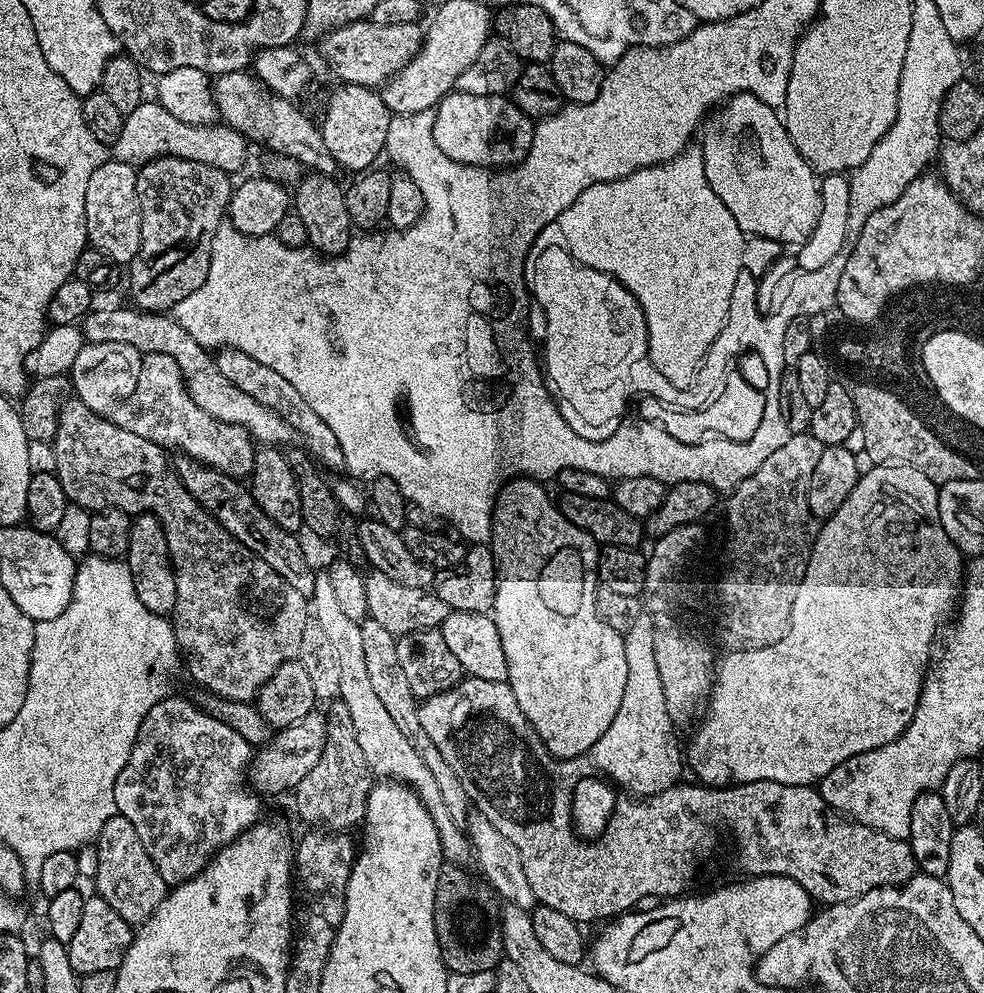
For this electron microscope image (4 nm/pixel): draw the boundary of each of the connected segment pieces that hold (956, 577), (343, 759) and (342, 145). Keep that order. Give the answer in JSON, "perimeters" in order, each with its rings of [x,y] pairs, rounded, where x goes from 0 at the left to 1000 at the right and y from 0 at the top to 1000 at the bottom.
{"perimeters":[[[[892,467],[883,472],[883,475],[881,472],[875,478],[868,493],[864,493],[864,502],[860,502],[860,506],[856,506],[856,510],[852,510],[852,514],[848,514],[848,518],[832,529],[817,585],[811,590],[811,598],[807,598],[807,610],[803,610],[803,630],[799,638],[795,638],[787,651],[774,651],[774,655],[740,657],[733,665],[731,662],[726,673],[722,704],[717,709],[720,718],[711,734],[704,739],[703,746],[697,749],[697,769],[703,772],[707,780],[704,782],[710,789],[716,792],[743,792],[782,785],[825,792],[856,767],[909,747],[921,735],[921,731],[925,731],[939,690],[941,674],[949,661],[947,648],[951,645],[951,635],[959,623],[962,625],[973,615],[982,564],[957,530],[957,522],[953,518],[955,497],[948,483],[941,481],[937,473],[920,467]]],[[[343,703],[336,706],[332,710],[329,726],[331,751],[327,751],[327,761],[323,763],[319,775],[315,775],[315,779],[311,779],[311,783],[307,783],[307,788],[303,788],[303,792],[299,795],[301,818],[311,829],[317,830],[313,832],[320,832],[325,836],[358,836],[354,834],[360,833],[361,830],[363,833],[369,827],[380,782],[372,771],[372,763],[368,763],[368,751],[364,751],[364,739],[360,739],[360,727],[356,724],[356,715],[352,715],[352,707]]],[[[347,84],[333,97],[333,106],[329,109],[329,125],[324,126],[327,143],[347,170],[365,175],[377,170],[378,165],[390,153],[392,131],[396,131],[399,114],[393,109],[387,94],[381,89],[367,85]]]]}

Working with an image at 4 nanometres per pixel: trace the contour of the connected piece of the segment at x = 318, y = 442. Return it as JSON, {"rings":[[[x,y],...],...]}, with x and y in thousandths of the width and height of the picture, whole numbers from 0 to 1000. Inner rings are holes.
{"rings":[[[226,350],[218,355],[217,362],[222,373],[226,373],[226,377],[230,377],[230,381],[234,381],[238,389],[242,389],[242,393],[254,397],[258,405],[266,405],[266,409],[274,409],[278,417],[289,421],[299,431],[302,440],[306,444],[309,442],[309,447],[313,450],[310,451],[312,458],[316,459],[326,472],[350,471],[348,449],[343,449],[343,441],[340,440],[339,433],[335,433],[335,429],[331,429],[331,425],[323,421],[323,416],[307,402],[307,397],[303,397],[300,389],[295,389],[292,381],[287,381],[287,377],[274,373],[274,369],[254,361],[254,356],[246,356],[246,352]]]}

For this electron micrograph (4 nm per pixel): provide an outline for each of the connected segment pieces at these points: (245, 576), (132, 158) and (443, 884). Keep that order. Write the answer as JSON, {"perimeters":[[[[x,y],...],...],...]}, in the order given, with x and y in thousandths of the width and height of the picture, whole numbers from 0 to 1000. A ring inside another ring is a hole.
{"perimeters":[[[[69,401],[65,404],[65,406],[61,410],[61,419],[60,419],[60,427],[58,429],[57,439],[54,440],[52,444],[52,449],[54,451],[55,460],[58,462],[58,467],[56,471],[56,477],[59,482],[63,485],[63,493],[67,497],[67,502],[69,503],[70,509],[76,510],[77,508],[81,512],[89,512],[88,515],[90,517],[102,516],[106,512],[119,512],[120,514],[124,514],[125,516],[129,516],[131,518],[141,518],[143,516],[150,516],[157,522],[161,522],[161,526],[165,526],[165,534],[169,538],[169,550],[171,551],[171,563],[175,565],[175,577],[177,578],[177,582],[179,583],[179,615],[174,617],[173,623],[177,629],[177,635],[179,637],[179,652],[182,654],[184,658],[189,662],[189,669],[191,665],[191,677],[195,680],[195,685],[208,697],[216,697],[220,701],[225,701],[226,703],[230,703],[231,705],[251,705],[253,707],[259,706],[261,699],[264,697],[264,692],[271,687],[273,683],[278,679],[278,675],[283,675],[283,671],[287,671],[291,667],[295,667],[296,665],[300,665],[303,662],[303,654],[307,651],[307,633],[311,630],[311,626],[315,623],[315,608],[314,605],[307,598],[303,598],[303,594],[299,594],[299,590],[295,590],[295,586],[291,586],[291,582],[287,582],[283,578],[278,578],[278,574],[274,574],[274,570],[270,570],[270,566],[266,566],[266,562],[262,562],[261,560],[256,559],[255,556],[250,555],[241,544],[238,543],[237,540],[226,530],[222,524],[218,524],[217,521],[213,519],[213,517],[208,514],[205,509],[197,503],[197,501],[193,497],[193,493],[189,493],[189,489],[185,489],[185,485],[182,481],[179,480],[179,472],[176,470],[174,466],[171,466],[166,469],[165,473],[157,473],[161,469],[161,465],[165,464],[167,459],[169,459],[168,452],[162,451],[157,445],[152,445],[148,441],[140,441],[140,437],[132,437],[132,433],[124,433],[124,429],[120,429],[116,426],[112,421],[107,421],[105,418],[92,415],[90,411],[85,408],[82,403],[78,403],[76,401]],[[146,473],[157,473],[153,475],[152,480],[146,478]]],[[[145,101],[126,118],[120,142],[112,147],[113,158],[122,163],[141,169],[150,162],[163,157],[189,159],[191,162],[204,162],[226,172],[239,175],[249,159],[251,140],[239,129],[229,125],[195,125],[177,118],[173,111],[160,101]]],[[[452,869],[445,880],[445,892],[441,896],[441,937],[445,941],[445,957],[456,979],[486,981],[486,977],[501,978],[513,966],[510,937],[505,922],[506,906],[499,894],[491,889],[483,890],[471,873]]]]}

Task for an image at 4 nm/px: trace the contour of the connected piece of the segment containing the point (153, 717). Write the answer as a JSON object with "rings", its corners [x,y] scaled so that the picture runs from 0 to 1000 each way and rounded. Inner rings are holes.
{"rings":[[[172,699],[155,711],[148,723],[144,723],[132,763],[128,771],[124,771],[124,779],[120,779],[120,788],[116,788],[120,821],[136,832],[144,852],[148,852],[148,860],[152,860],[152,868],[161,872],[161,880],[165,880],[173,892],[187,890],[200,882],[228,853],[229,843],[211,842],[207,833],[228,830],[232,822],[239,820],[244,810],[244,785],[246,790],[258,760],[257,750],[252,749],[246,739],[234,735],[230,727],[209,719],[194,704],[191,705]]]}

